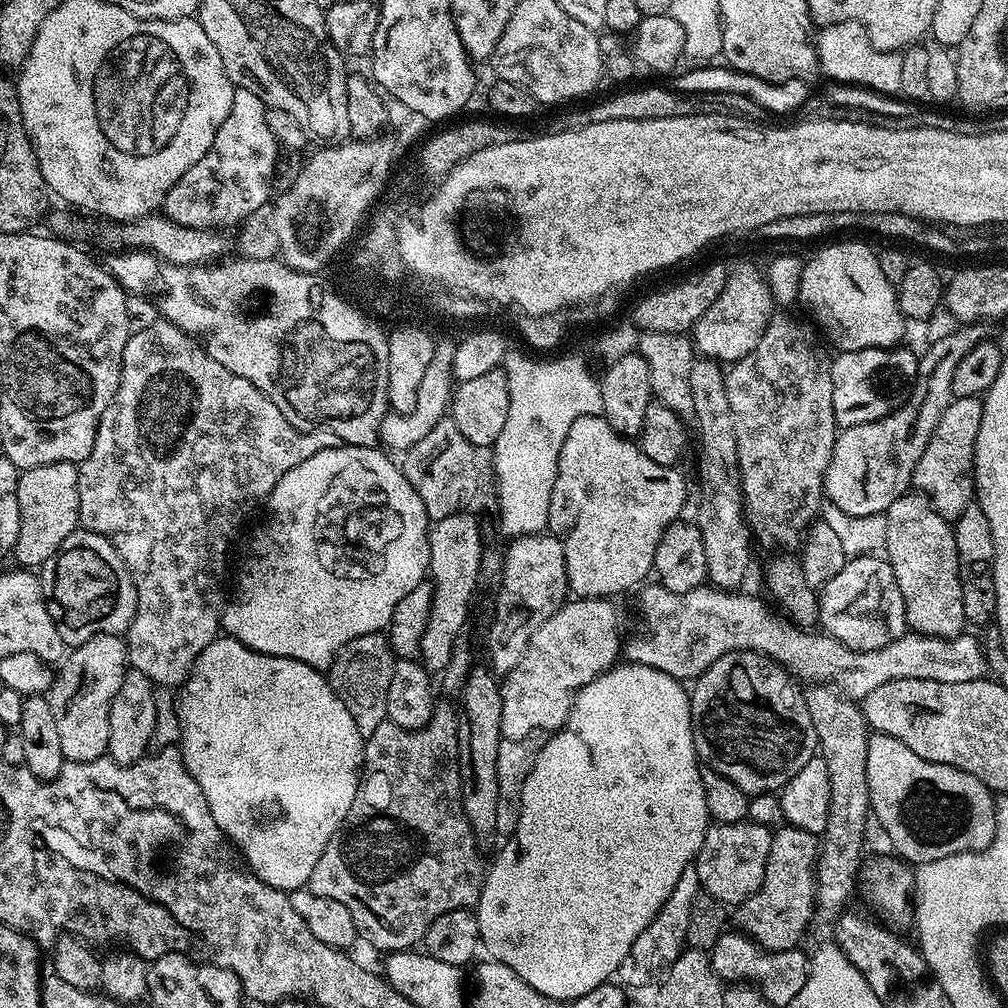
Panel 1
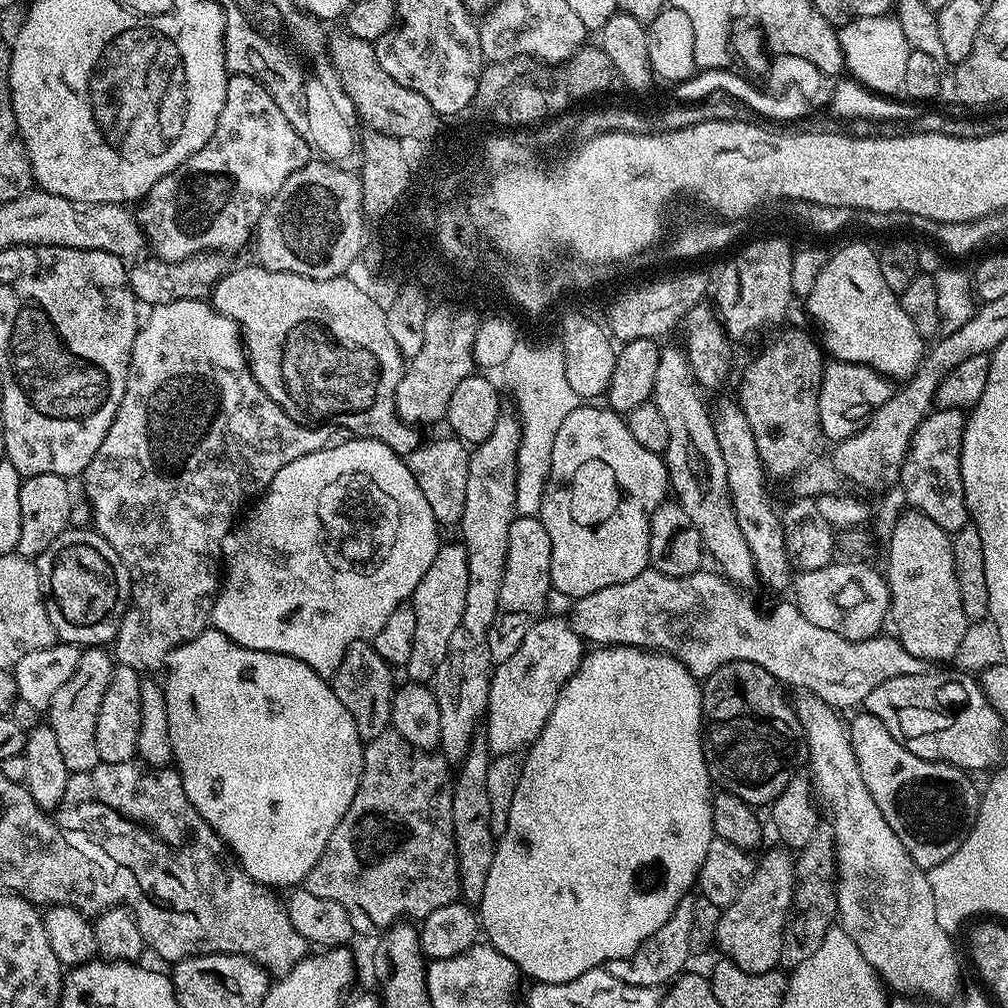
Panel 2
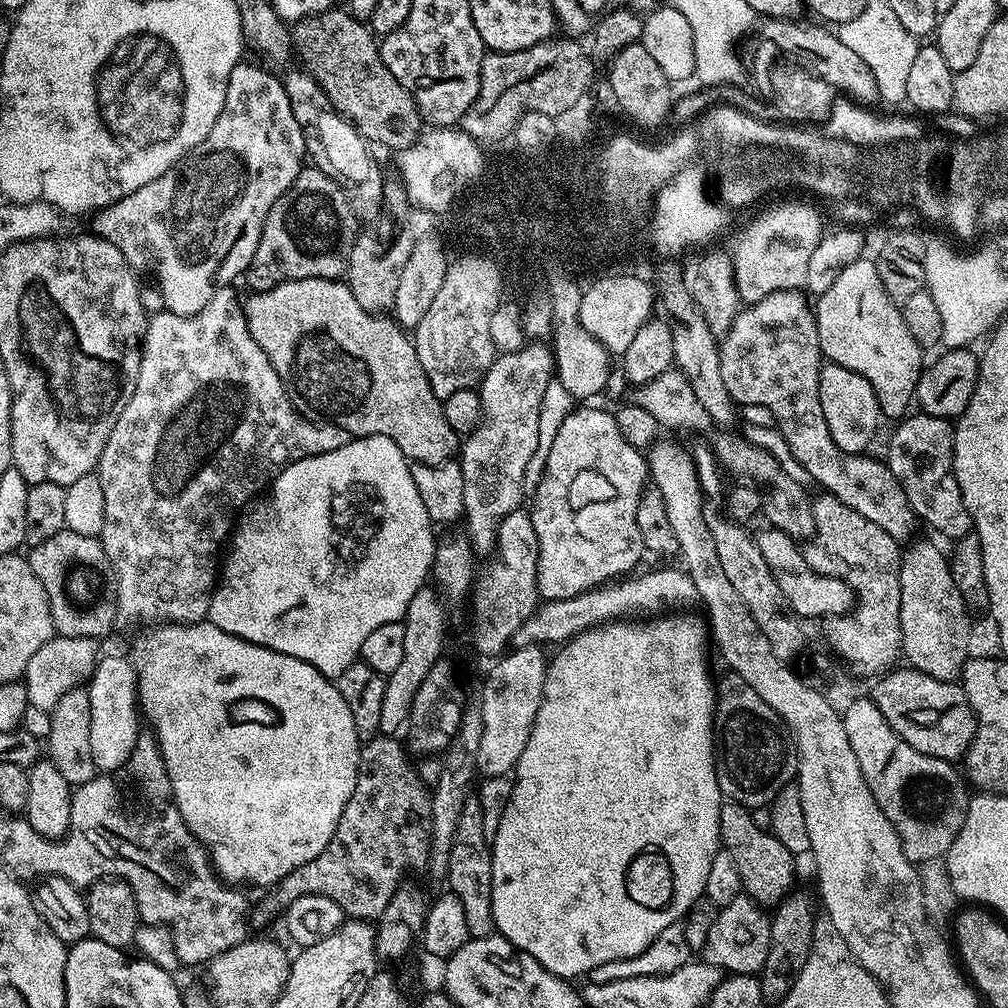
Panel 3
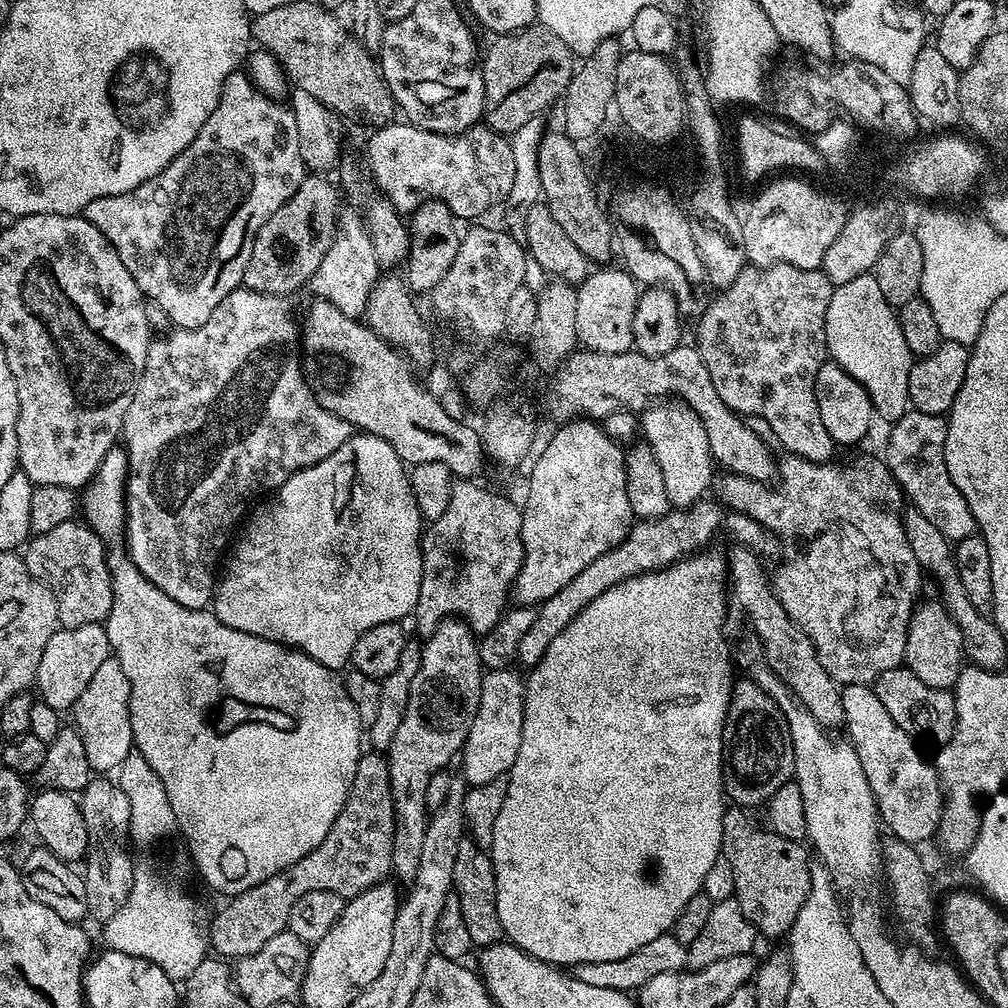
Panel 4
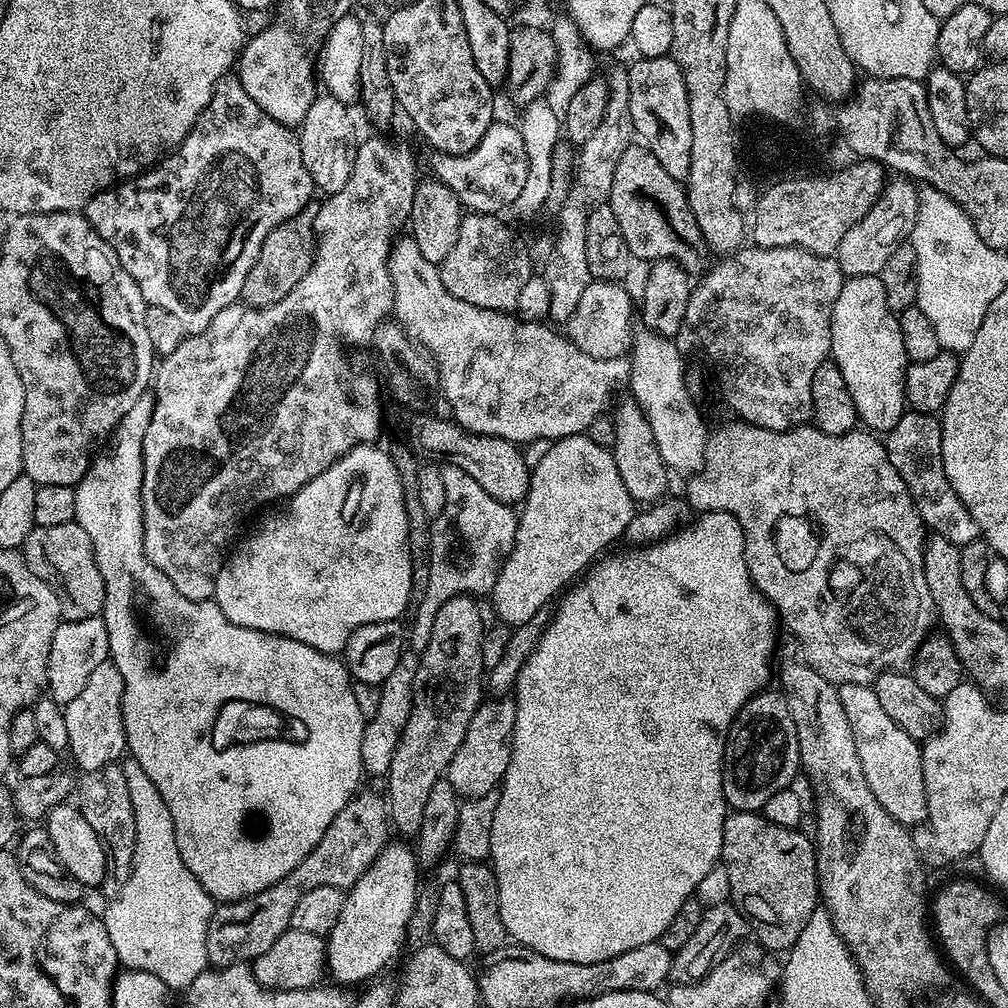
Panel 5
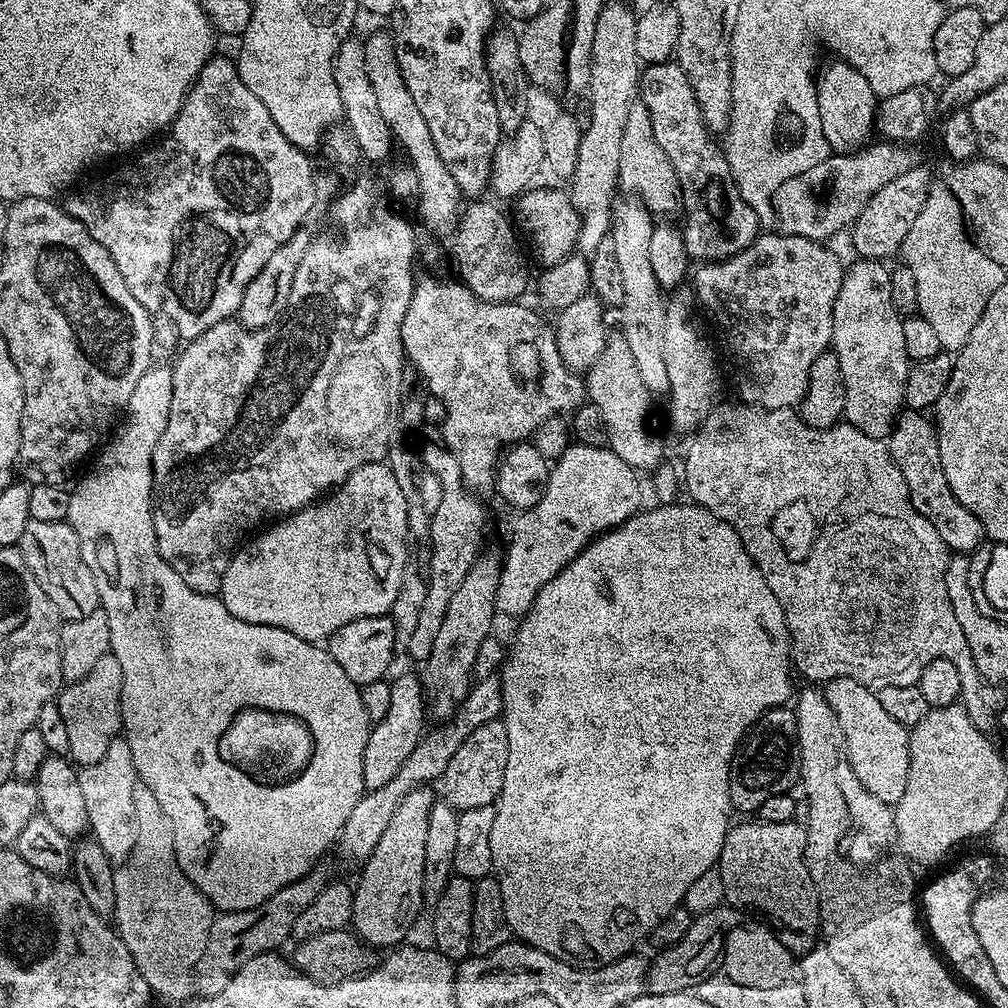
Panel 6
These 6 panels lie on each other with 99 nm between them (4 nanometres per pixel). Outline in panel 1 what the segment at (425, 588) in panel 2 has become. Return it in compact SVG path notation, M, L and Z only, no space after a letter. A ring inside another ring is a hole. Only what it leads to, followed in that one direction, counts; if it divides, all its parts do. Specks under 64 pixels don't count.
M465 510L458 514L450 514L450 518L442 518L431 525L428 534L428 545L430 546L430 562L428 571L430 573L430 583L434 589L432 593L432 609L430 618L427 619L426 629L423 630L422 642L420 643L420 655L422 663L429 673L443 673L444 668L449 664L453 654L453 646L461 637L462 628L466 624L468 610L472 606L472 595L476 592L476 583L482 580L480 570L480 558L482 547L480 548L480 524L471 516L471 511Z

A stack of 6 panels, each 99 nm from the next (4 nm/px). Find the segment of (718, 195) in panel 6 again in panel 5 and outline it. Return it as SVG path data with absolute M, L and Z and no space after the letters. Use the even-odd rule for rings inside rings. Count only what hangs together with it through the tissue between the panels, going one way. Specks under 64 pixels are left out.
M671 55L636 58L627 69L630 86L628 119L631 131L641 136L643 147L648 148L662 162L670 178L683 181L690 170L690 110L686 98L686 82L682 82L682 70Z

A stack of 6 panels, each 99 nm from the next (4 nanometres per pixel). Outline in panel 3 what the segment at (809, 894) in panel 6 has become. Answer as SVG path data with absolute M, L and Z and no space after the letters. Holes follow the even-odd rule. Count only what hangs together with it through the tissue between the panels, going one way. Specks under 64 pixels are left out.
M721 803L718 814L720 844L723 851L734 858L734 866L738 866L740 886L746 895L761 906L775 906L793 891L797 857L786 850L786 846L782 846L782 842L778 842L778 838L774 838L767 827L761 824L760 828L759 822L752 816L755 815L742 804Z

